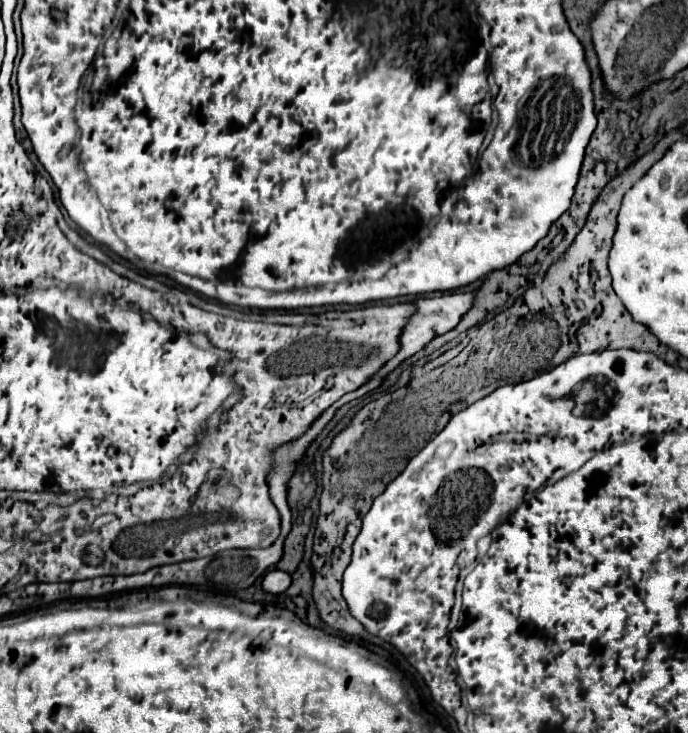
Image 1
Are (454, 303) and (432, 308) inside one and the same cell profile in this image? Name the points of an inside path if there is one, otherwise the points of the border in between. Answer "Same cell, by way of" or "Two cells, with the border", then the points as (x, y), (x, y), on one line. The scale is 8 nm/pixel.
Same cell, by way of (433, 306)

